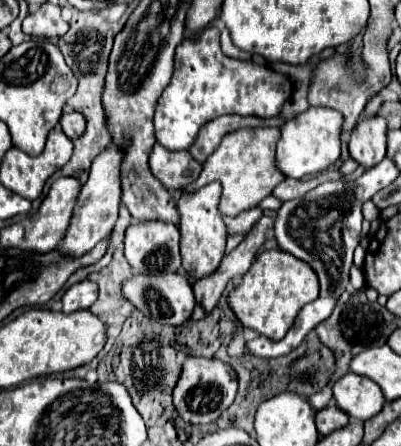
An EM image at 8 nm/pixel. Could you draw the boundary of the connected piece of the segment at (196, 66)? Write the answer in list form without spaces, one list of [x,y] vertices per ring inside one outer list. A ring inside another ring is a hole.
[[[207,27],[199,39],[185,39],[175,53],[175,71],[171,83],[163,89],[157,107],[155,107],[155,137],[161,145],[167,149],[189,149],[197,133],[203,125],[207,125],[211,119],[217,119],[221,115],[253,115],[253,117],[277,117],[283,103],[287,101],[287,95],[291,99],[293,95],[293,83],[287,79],[287,83],[275,73],[273,69],[265,65],[257,65],[253,61],[239,61],[223,55],[221,43],[219,43],[221,31],[217,27]]]

